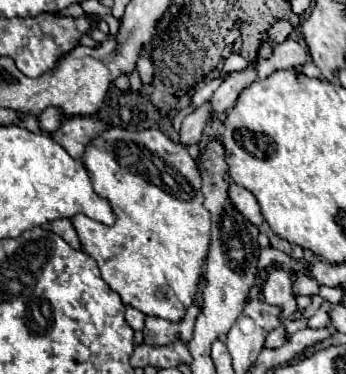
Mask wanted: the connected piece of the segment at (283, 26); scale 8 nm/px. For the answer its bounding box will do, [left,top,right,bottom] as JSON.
[264,20,292,46]

